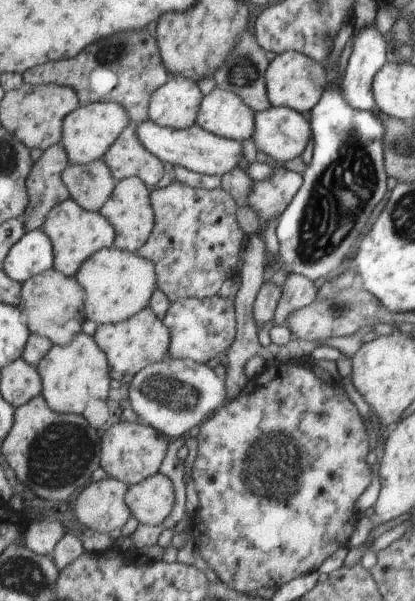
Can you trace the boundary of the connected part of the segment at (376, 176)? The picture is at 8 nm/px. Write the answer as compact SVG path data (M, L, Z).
M338 65L327 70L327 89L308 113L312 130L310 163L303 170L302 188L296 202L277 216L274 234L278 247L279 269L270 282L282 286L288 273L301 274L312 282L336 270L352 244L366 230L372 208L386 192L386 174L382 168L382 122L371 111L351 107L336 83Z

